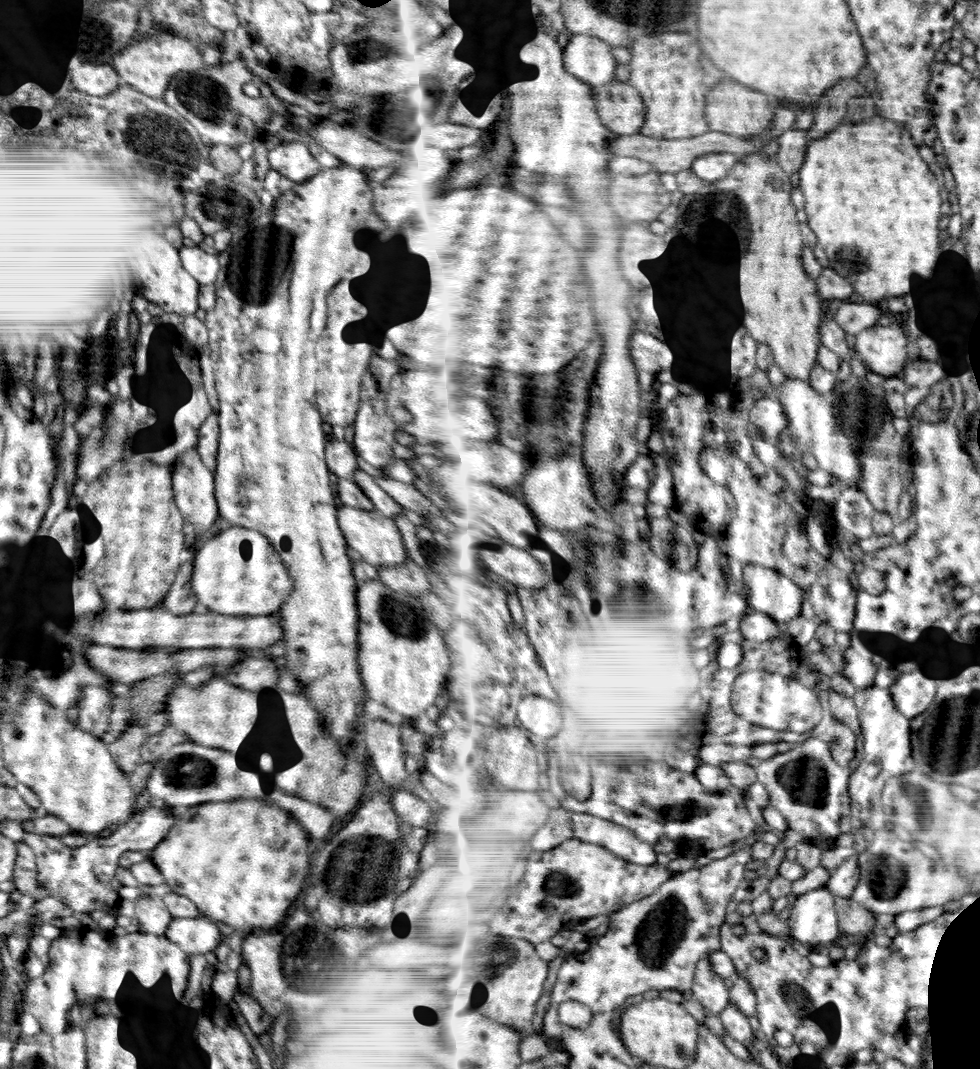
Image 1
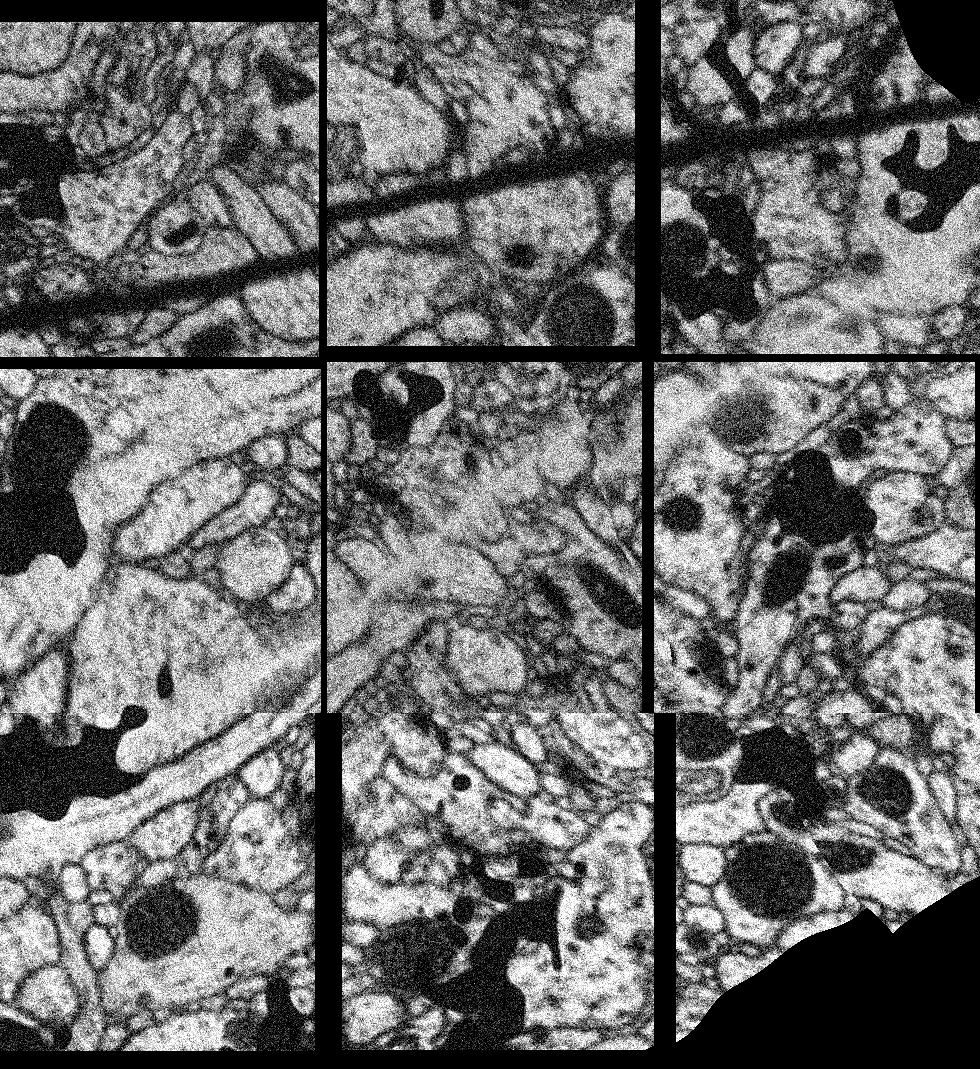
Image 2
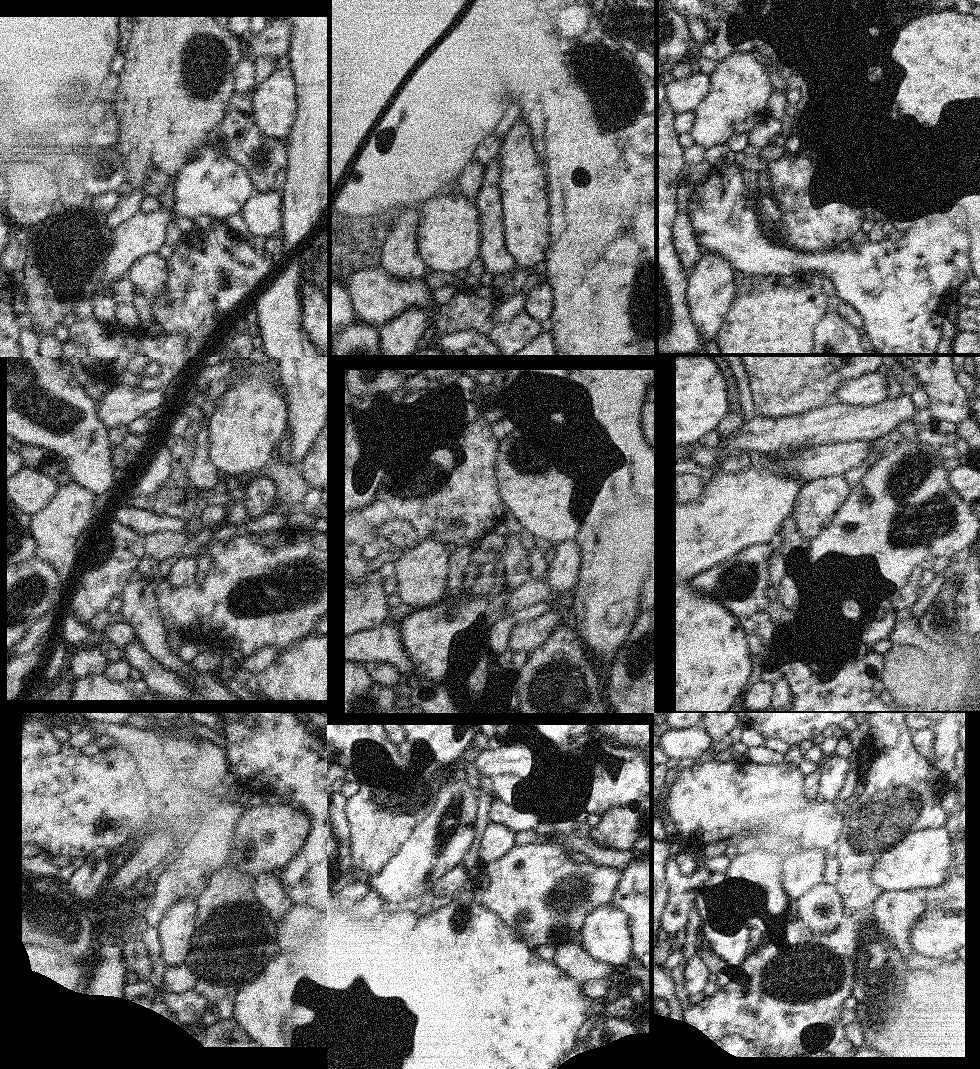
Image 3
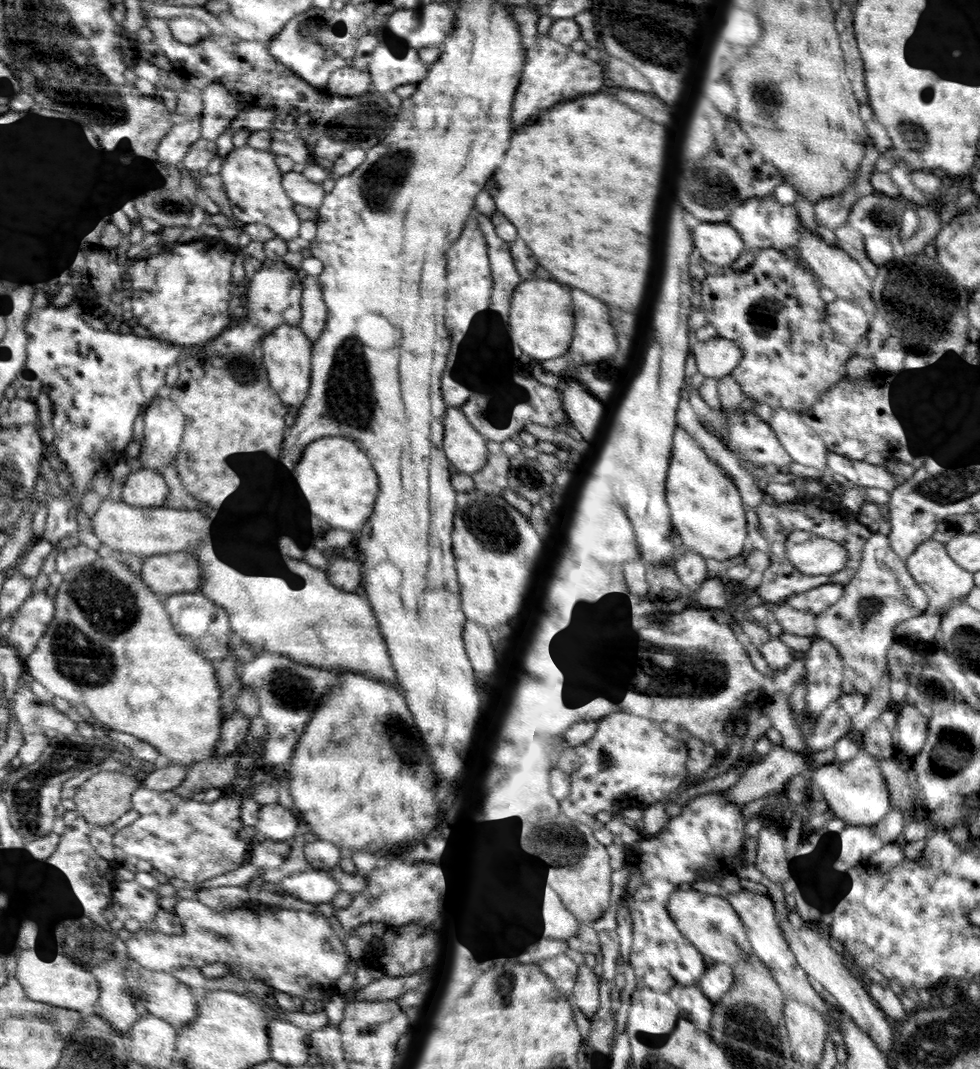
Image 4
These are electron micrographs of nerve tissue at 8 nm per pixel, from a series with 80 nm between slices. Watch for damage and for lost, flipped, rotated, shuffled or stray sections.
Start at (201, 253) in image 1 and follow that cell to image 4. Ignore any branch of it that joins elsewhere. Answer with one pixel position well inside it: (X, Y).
(306, 193)

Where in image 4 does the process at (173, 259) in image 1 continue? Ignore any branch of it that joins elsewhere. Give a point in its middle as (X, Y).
(251, 177)

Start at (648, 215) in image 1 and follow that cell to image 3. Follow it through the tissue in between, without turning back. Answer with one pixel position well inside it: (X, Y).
(274, 41)

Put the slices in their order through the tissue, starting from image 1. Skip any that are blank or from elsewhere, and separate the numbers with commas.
1, 2, 3, 4

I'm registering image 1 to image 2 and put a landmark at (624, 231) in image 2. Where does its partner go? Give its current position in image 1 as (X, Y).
(284, 939)

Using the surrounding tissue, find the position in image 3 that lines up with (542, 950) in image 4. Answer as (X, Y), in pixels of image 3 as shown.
(423, 902)

